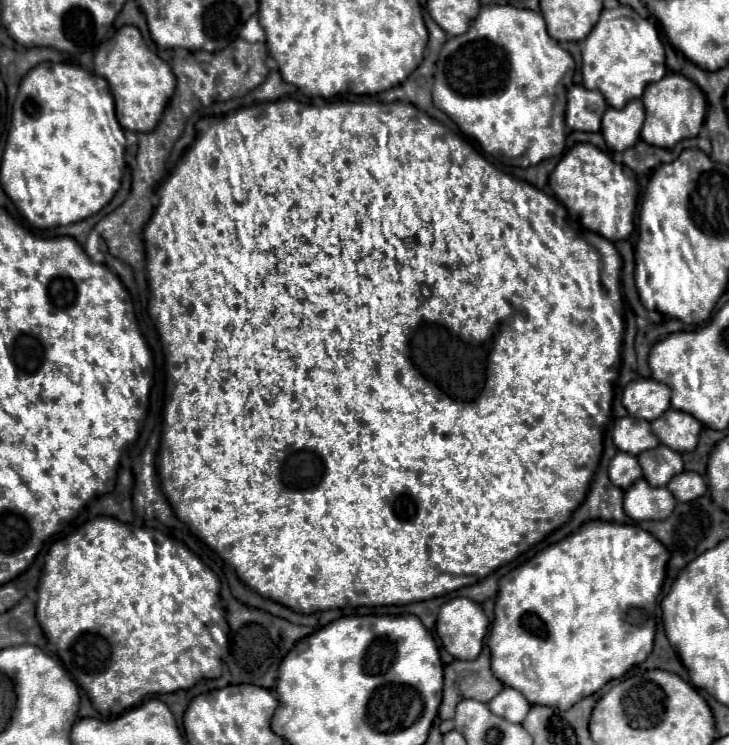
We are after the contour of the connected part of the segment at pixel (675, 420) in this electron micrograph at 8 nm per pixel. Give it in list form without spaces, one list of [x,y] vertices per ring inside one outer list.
[[[667,409],[659,419],[651,421],[651,427],[665,447],[671,447],[679,453],[693,451],[703,429],[703,425],[693,415],[675,409]]]

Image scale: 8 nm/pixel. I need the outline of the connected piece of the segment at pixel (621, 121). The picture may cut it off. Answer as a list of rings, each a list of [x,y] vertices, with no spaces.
[[[639,99],[623,109],[609,107],[601,121],[601,133],[611,151],[625,151],[639,141],[639,131],[645,119],[645,107]]]

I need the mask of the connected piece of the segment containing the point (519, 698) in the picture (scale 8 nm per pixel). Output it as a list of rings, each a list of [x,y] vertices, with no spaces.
[[[503,687],[503,691],[499,695],[495,695],[495,699],[489,701],[489,709],[511,721],[511,723],[521,723],[527,715],[527,711],[531,709],[529,701],[523,697],[523,693],[519,693],[517,689],[511,689],[511,687]]]

